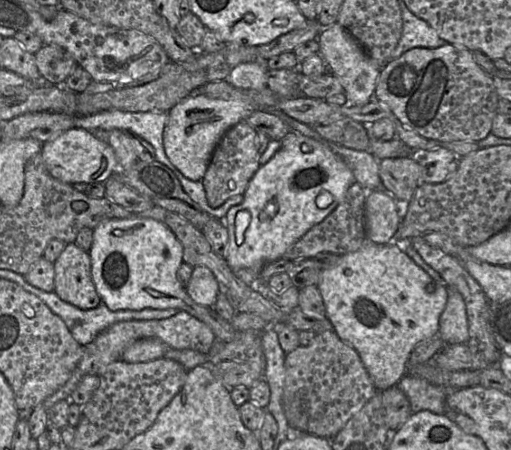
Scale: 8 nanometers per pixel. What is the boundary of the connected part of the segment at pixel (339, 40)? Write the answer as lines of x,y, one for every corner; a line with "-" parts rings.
335,22
328,27
324,27
317,37
319,54
327,63
334,75
341,83
346,103
351,106
364,105
374,98
374,91
380,66
373,61
363,50
360,44
347,32
344,27

